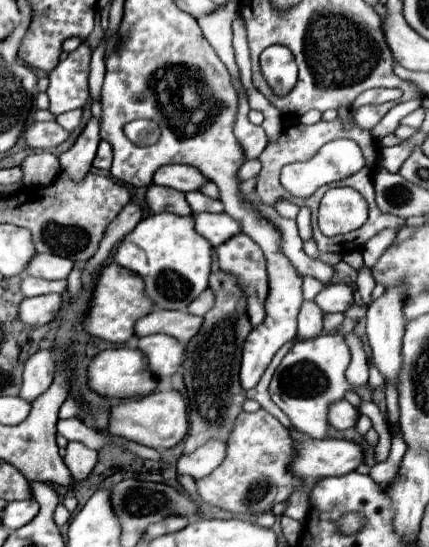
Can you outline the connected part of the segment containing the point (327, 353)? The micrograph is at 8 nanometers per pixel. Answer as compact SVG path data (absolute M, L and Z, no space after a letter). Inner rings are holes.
M321 334L311 340L297 340L293 348L287 352L283 362L273 374L273 380L269 384L269 394L273 402L289 416L291 424L305 432L311 434L313 438L325 438L329 430L329 420L327 420L327 410L333 402L343 400L349 390L359 394L363 400L373 400L373 392L369 386L355 388L351 382L345 378L345 370L351 362L351 352L343 340L341 334Z

